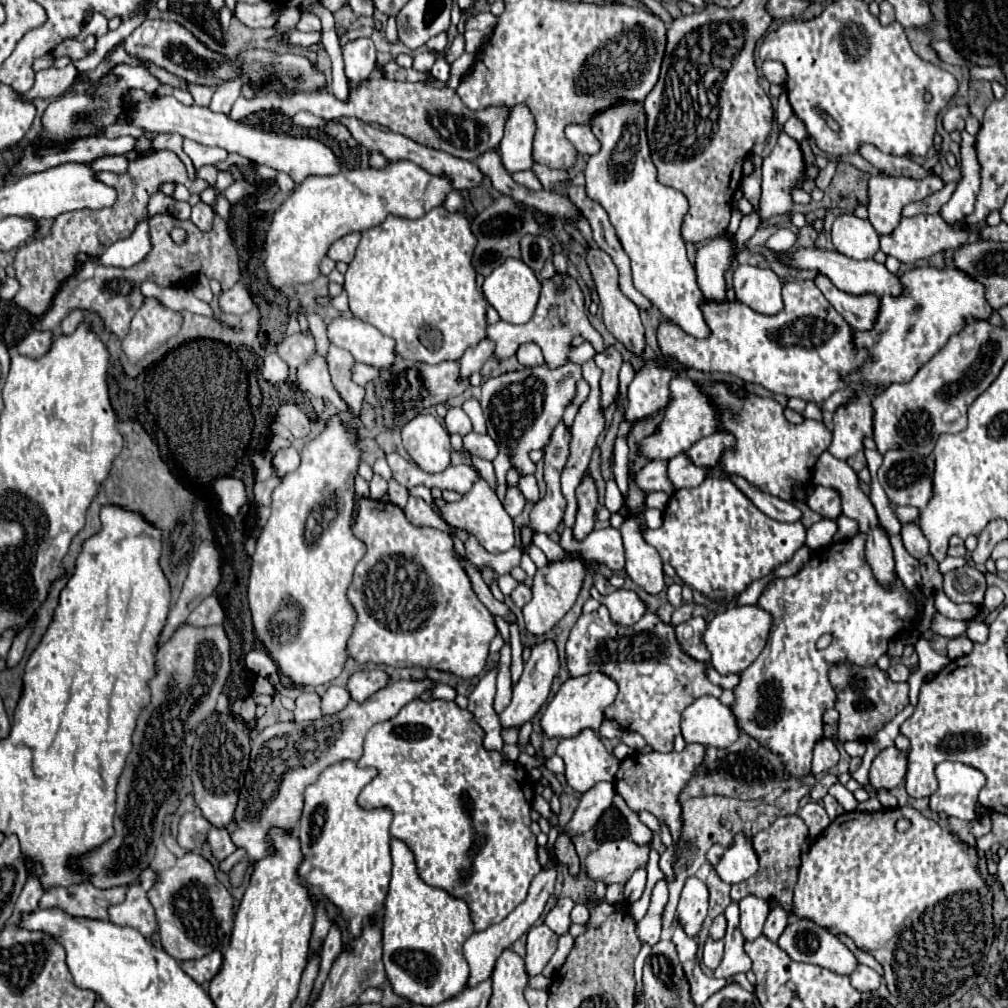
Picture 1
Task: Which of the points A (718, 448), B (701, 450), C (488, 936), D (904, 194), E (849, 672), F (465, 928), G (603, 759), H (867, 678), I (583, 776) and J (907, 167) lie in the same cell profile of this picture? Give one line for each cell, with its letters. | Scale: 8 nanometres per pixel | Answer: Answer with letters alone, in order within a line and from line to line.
A B
C
D
E H
F
G I
J

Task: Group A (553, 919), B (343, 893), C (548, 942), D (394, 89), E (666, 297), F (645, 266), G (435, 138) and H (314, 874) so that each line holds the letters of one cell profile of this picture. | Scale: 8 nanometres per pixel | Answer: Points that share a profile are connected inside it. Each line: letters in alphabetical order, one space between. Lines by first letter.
A
B H
C
D G
E F

